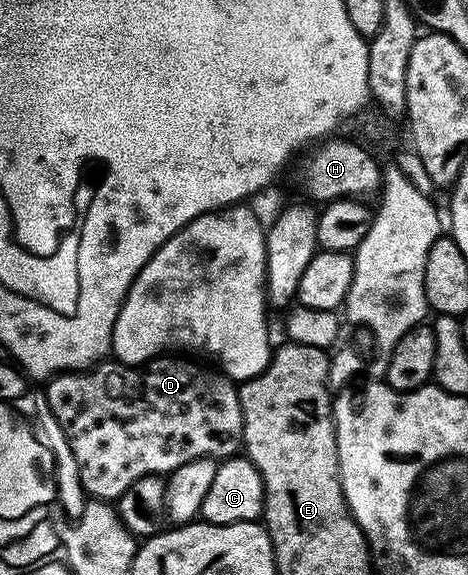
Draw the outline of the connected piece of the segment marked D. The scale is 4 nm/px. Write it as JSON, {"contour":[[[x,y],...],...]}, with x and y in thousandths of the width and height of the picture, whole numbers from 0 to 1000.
{"contour":[[[370,621],[323,624],[297,638],[218,628],[179,645],[128,647],[94,668],[96,696],[135,746],[160,795],[173,850],[192,870],[250,871],[299,831],[359,828],[382,809],[400,809],[400,802],[440,795],[472,802],[509,790],[519,770],[509,668],[453,637],[427,638],[395,624],[361,623]]]}

